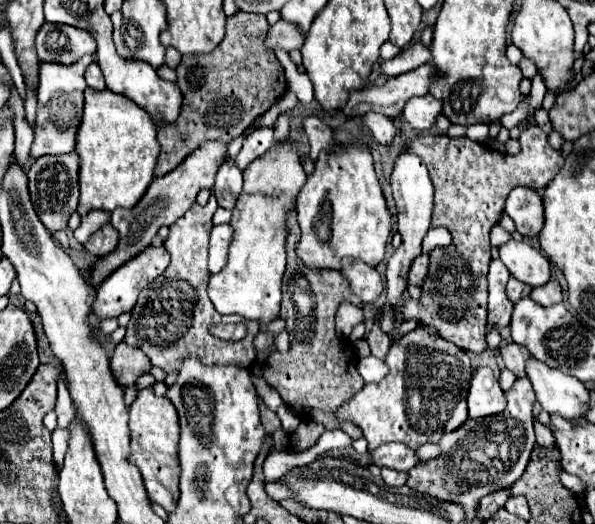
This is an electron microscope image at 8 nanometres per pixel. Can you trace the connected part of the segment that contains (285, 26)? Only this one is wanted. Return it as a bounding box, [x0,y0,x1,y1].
[264,19,304,51]

